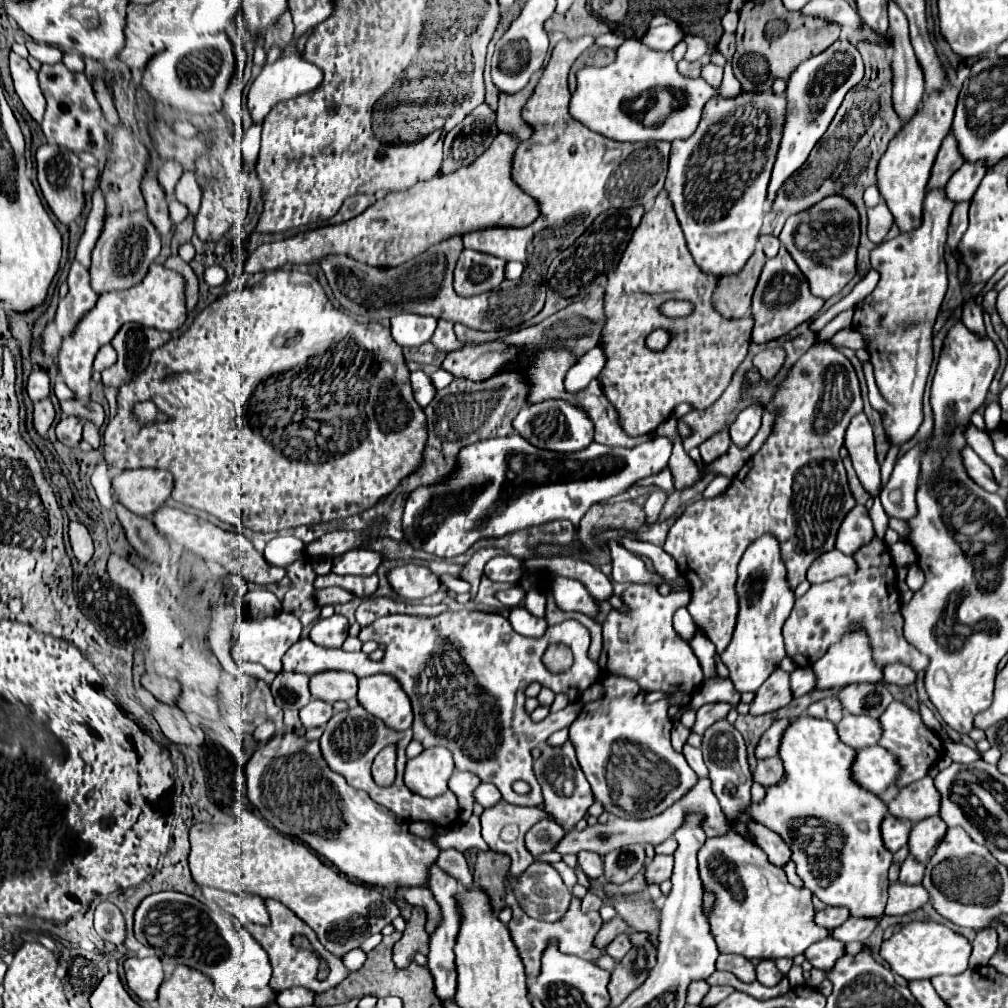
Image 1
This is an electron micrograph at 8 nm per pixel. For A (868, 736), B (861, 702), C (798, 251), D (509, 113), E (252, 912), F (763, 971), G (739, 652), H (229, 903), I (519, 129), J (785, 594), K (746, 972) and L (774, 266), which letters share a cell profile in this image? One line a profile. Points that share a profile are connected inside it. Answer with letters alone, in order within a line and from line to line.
A
B
C
D I
E H
F
G J
K
L

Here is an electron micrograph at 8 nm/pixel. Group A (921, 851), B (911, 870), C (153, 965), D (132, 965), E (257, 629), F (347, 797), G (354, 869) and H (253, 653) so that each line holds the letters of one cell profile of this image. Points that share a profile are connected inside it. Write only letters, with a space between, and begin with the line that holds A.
A
B
C D
E H
F G

